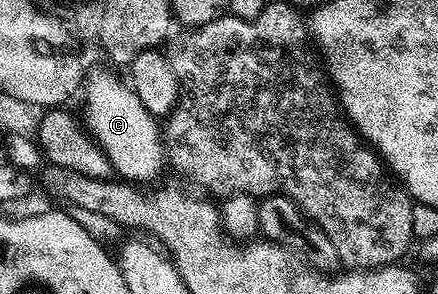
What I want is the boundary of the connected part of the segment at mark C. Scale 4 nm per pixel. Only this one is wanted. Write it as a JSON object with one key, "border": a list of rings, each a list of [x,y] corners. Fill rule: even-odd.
{"border":[[[108,66],[91,68],[85,76],[85,123],[88,134],[101,152],[109,158],[109,166],[122,180],[134,185],[149,183],[163,167],[163,139],[159,134],[158,120],[145,108],[132,86],[121,79]]]}

